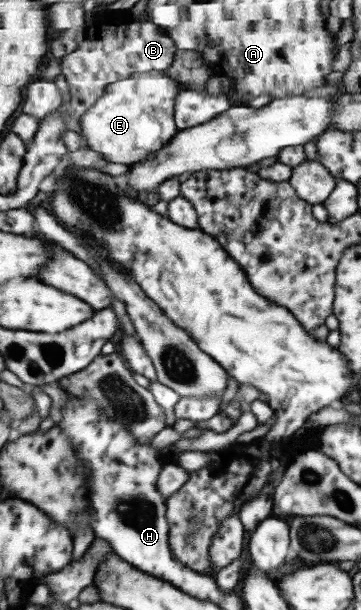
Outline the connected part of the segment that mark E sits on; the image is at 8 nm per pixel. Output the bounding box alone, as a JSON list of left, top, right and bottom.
[79,71,181,165]

